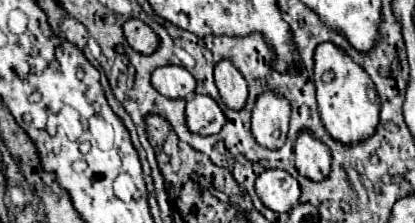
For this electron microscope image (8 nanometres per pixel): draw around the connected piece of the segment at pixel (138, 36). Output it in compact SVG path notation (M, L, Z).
M128 19L124 23L124 35L130 47L142 55L152 55L160 47L160 37L140 19Z

